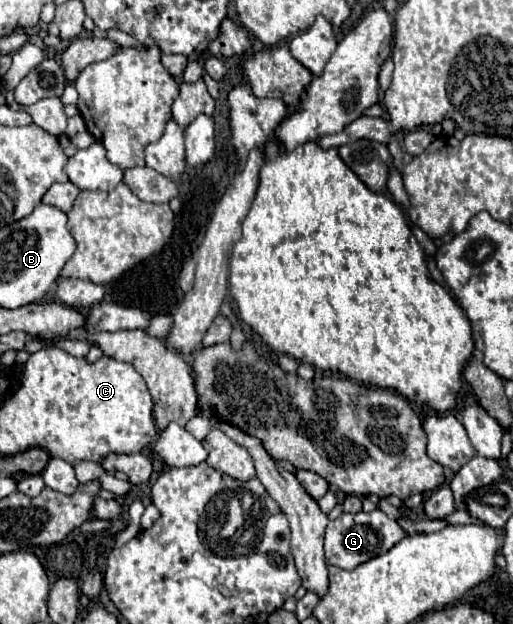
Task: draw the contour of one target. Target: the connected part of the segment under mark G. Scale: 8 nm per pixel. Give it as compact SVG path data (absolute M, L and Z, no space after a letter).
M381 510L359 512L359 514L343 512L337 520L331 520L325 528L325 562L343 570L353 570L359 564L379 554L385 554L405 536L407 534L401 530L401 526L393 518L387 518Z

